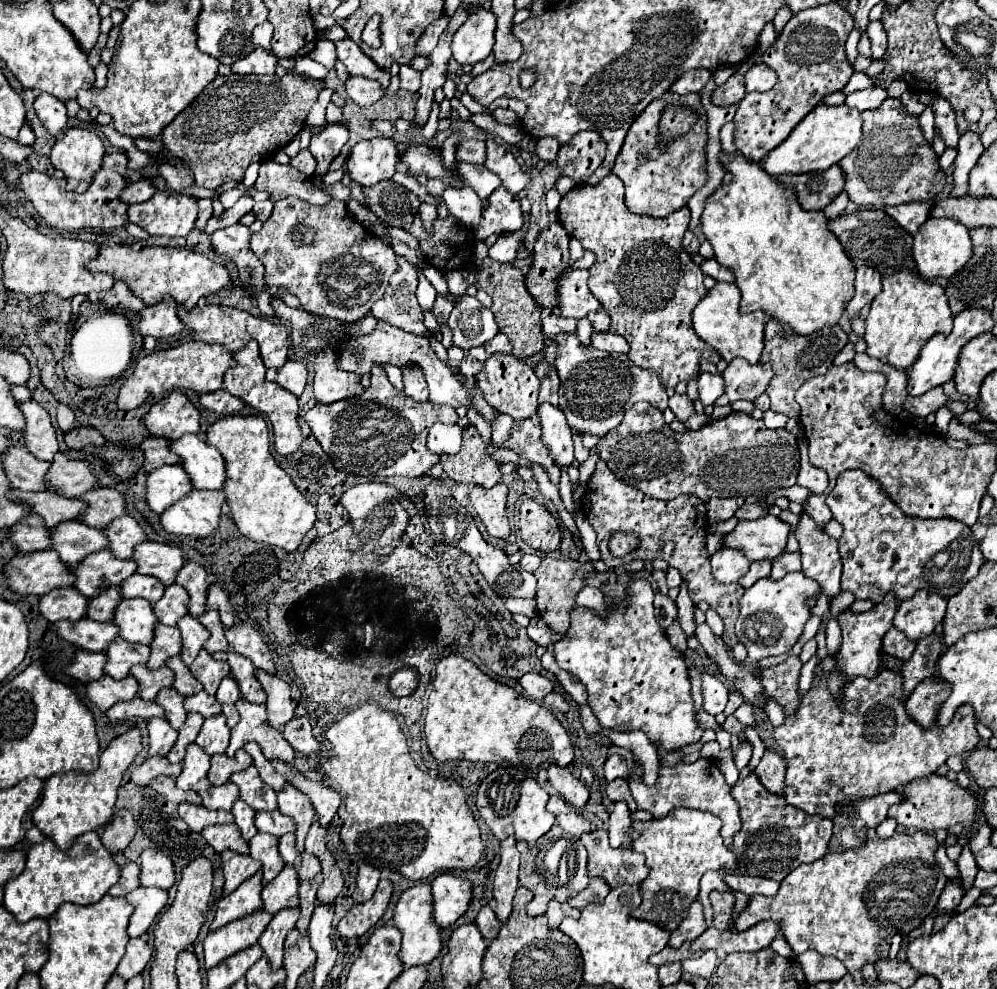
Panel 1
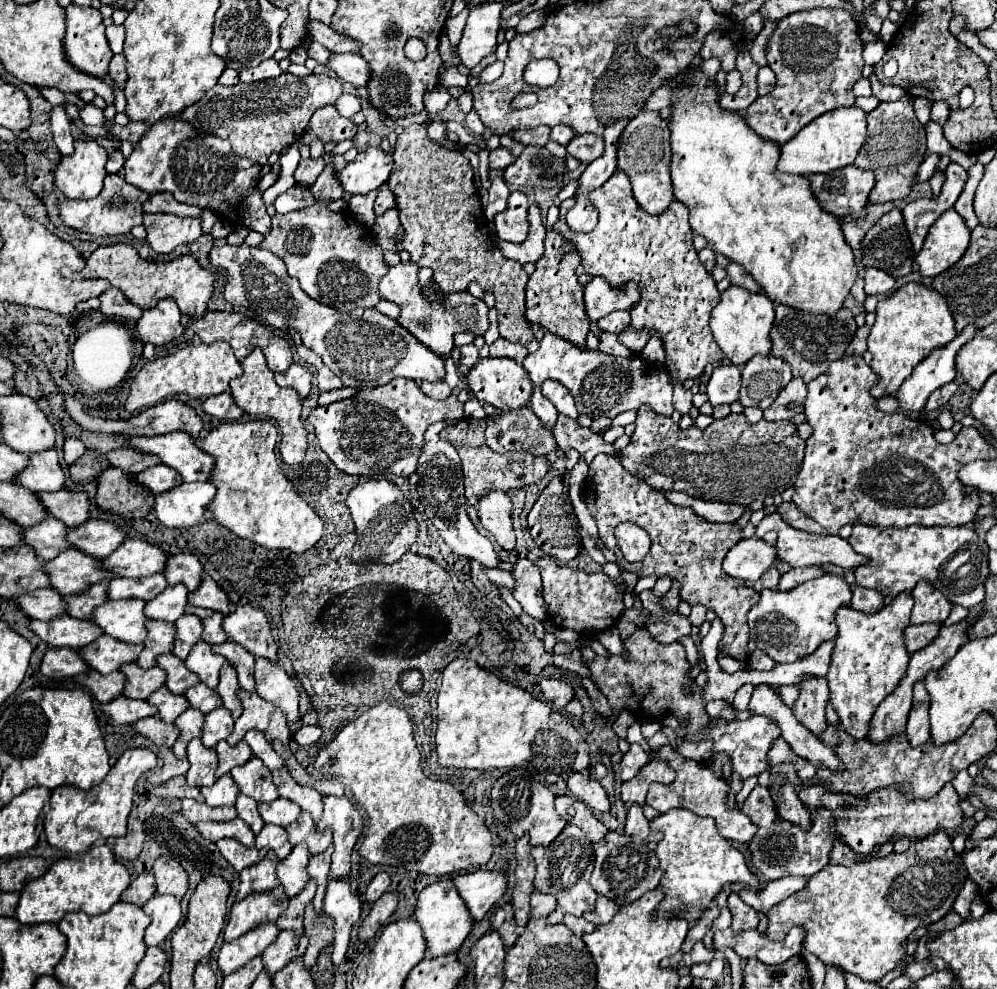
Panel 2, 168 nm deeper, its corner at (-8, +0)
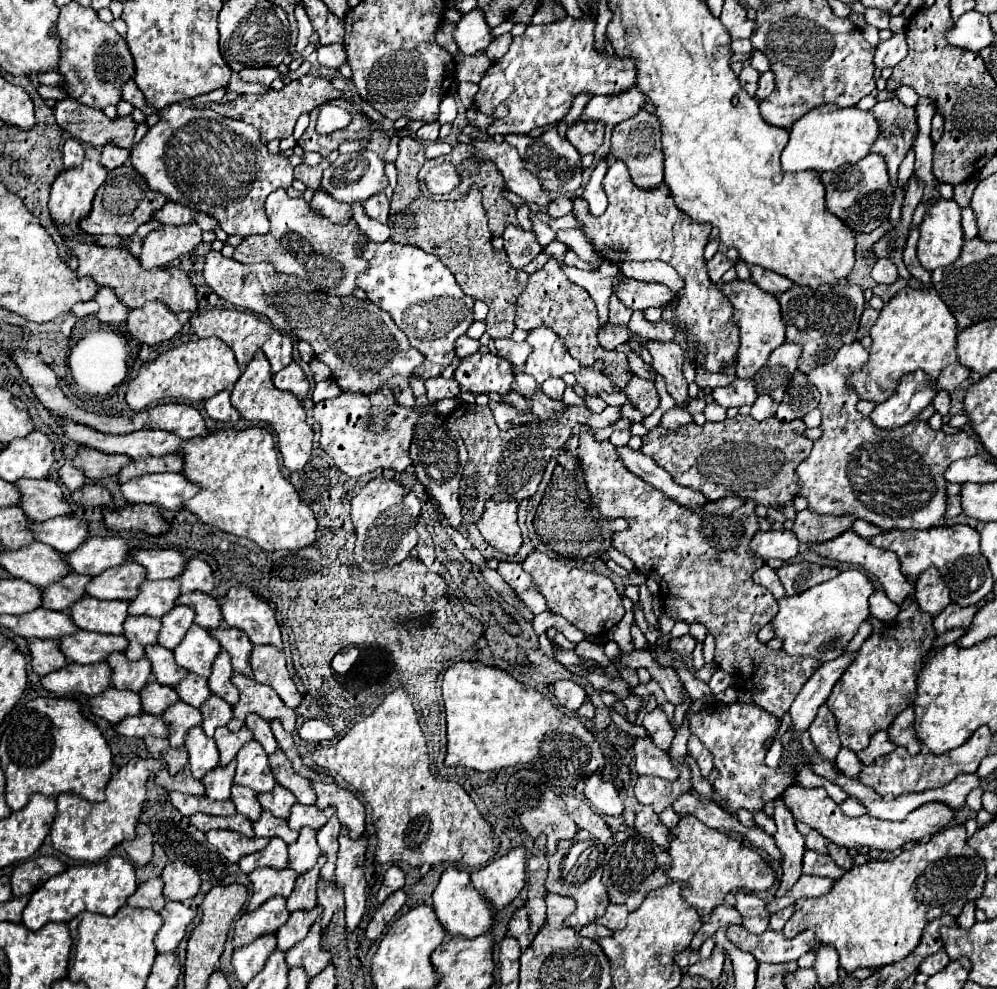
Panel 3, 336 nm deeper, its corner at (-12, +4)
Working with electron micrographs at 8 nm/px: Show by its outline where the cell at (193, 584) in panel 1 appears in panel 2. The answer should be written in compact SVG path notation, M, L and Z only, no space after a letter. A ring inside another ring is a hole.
M176 553L176 555L170 555L166 561L164 577L168 585L184 583L192 591L196 589L196 585L200 585L200 575L204 575L204 569L198 557L192 553Z

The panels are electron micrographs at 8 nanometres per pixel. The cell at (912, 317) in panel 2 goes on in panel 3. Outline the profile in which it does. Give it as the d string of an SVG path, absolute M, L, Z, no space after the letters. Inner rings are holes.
M904 287L880 311L880 317L870 329L874 341L870 359L848 379L848 385L858 391L860 399L882 403L894 395L896 383L906 373L922 369L936 379L946 365L956 361L956 333L956 319L934 287Z

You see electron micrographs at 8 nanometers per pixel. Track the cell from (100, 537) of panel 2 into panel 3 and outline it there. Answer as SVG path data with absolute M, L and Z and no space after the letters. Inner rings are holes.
M54 517L52 521L34 523L32 531L36 533L36 541L46 543L60 553L70 553L88 541L90 523L78 517Z

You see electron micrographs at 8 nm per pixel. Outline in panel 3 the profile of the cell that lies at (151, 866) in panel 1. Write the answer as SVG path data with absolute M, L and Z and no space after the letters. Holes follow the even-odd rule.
M182 861L168 863L162 871L162 879L164 879L164 897L170 901L188 903L200 889L198 873L190 865L184 865Z

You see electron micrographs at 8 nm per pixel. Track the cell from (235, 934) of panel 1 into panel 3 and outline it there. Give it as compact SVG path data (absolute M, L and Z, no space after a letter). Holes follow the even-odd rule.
M270 867L254 869L248 877L252 881L252 897L246 907L246 913L256 911L262 903L266 903L272 897L288 899L294 889L294 881L296 881L296 873L292 873L290 869L276 871Z

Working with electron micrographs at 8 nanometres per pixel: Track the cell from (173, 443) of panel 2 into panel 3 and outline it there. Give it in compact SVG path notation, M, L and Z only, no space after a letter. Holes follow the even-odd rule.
M62 419L60 423L70 439L104 453L124 453L132 459L150 459L166 455L184 457L184 441L180 441L176 433L164 433L160 429L140 429L126 435L106 435L92 427L78 425L70 419Z

